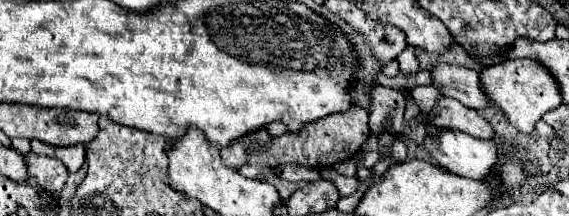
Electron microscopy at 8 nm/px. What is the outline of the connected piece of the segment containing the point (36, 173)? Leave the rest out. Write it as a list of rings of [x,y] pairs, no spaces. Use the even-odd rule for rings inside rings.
[[[29,153],[25,159],[29,165],[29,175],[37,181],[39,187],[43,187],[49,193],[61,193],[69,177],[69,171],[65,171],[65,163],[33,153]]]

